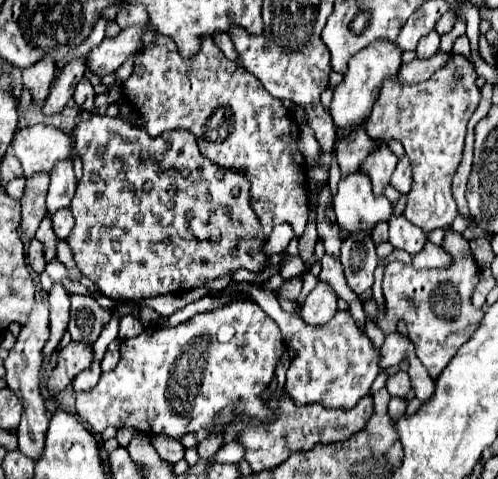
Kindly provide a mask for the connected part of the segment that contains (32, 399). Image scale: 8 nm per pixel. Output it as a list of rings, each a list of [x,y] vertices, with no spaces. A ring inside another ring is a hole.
[[[35,304],[33,310],[31,310],[31,318],[21,328],[21,334],[17,336],[17,342],[9,350],[9,356],[5,360],[7,386],[11,386],[11,390],[15,390],[15,394],[19,396],[19,400],[23,404],[23,416],[21,416],[21,424],[17,428],[19,450],[33,460],[39,456],[39,450],[43,450],[43,438],[45,438],[45,432],[47,432],[47,426],[49,426],[45,400],[39,392],[39,370],[41,370],[41,362],[43,362],[41,348],[45,346],[47,338],[49,338],[49,310],[47,310],[47,304]]]

